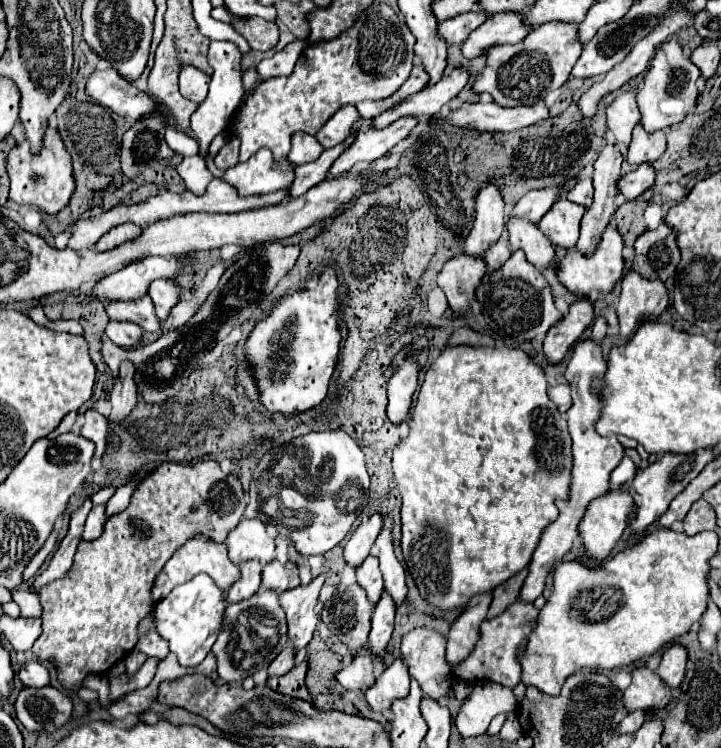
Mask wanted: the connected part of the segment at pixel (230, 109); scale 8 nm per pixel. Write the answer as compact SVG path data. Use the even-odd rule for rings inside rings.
M230 40L210 42L208 62L214 68L210 92L208 92L206 100L198 106L198 110L192 114L192 124L190 124L198 138L198 144L200 144L200 156L206 156L208 146L214 140L214 136L220 134L222 130L226 130L226 126L230 124L230 118L232 118L234 110L238 108L238 102L244 94L244 86L242 86L242 78L240 78L240 58L242 58L242 54L234 42L230 42Z

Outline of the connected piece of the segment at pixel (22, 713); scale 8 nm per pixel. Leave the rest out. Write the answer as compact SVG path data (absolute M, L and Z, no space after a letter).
M22 688L14 702L16 720L30 732L54 732L72 718L72 702L58 688Z

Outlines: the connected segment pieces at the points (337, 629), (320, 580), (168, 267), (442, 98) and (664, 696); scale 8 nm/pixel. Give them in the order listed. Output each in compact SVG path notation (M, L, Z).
M338 584L334 600L326 612L322 610L320 620L356 654L368 640L372 610L374 604L358 584Z
M324 574L316 576L306 586L280 592L278 596L280 606L286 612L286 620L288 620L288 638L292 640L296 650L306 648L306 644L312 640L312 632L318 624L314 606L318 602L318 592L322 584L324 584Z
M148 256L106 276L96 286L96 296L108 298L108 300L138 300L148 292L148 286L152 280L156 278L170 280L178 272L182 272L182 264L178 258Z
M466 64L456 66L448 76L444 76L440 82L426 86L422 92L408 96L400 104L388 108L384 114L374 118L374 128L386 128L394 120L402 116L434 116L442 110L444 104L448 104L454 96L460 94L460 90L470 80L470 68Z
M634 668L632 682L624 690L624 704L632 710L660 710L670 702L670 688L658 680L658 676L648 668Z

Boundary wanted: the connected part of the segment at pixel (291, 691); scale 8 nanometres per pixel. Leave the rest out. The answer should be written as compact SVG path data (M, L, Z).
M302 660L300 664L296 664L288 674L284 676L270 676L268 678L268 686L280 694L286 694L290 698L300 698L300 700L306 700L310 704L312 702L312 696L308 694L308 688L306 688L306 670L308 670L308 660Z

